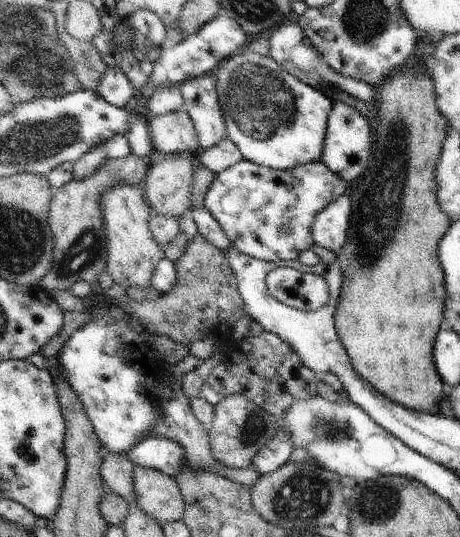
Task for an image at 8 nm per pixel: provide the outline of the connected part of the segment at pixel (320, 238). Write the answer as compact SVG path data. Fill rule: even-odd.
M343 194L331 201L315 216L311 229L314 243L338 254L347 241L352 209L349 195Z

